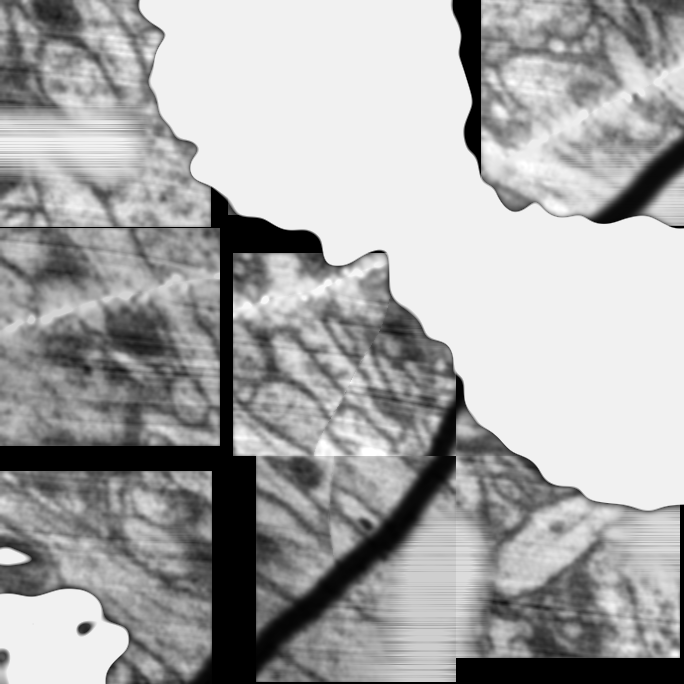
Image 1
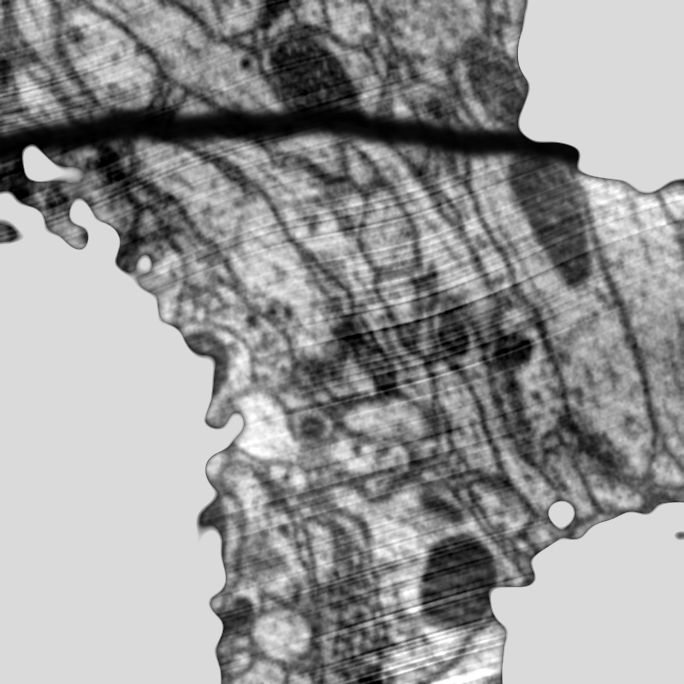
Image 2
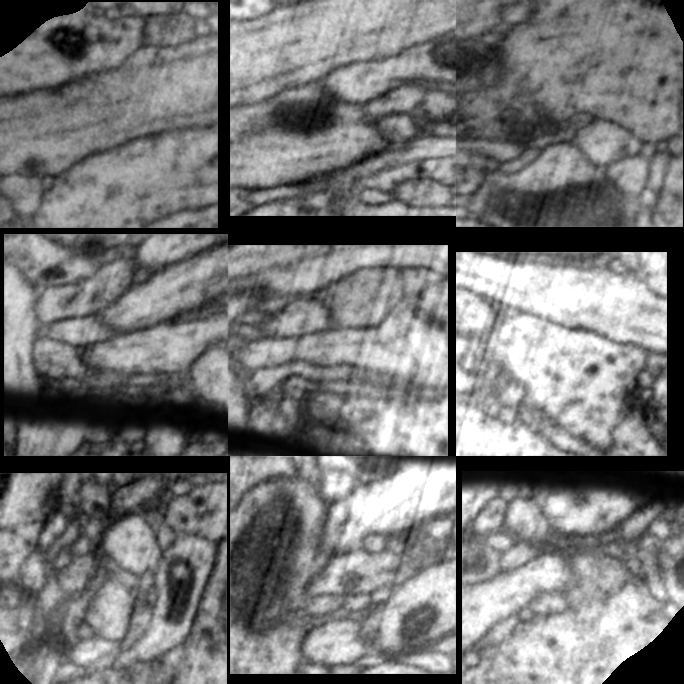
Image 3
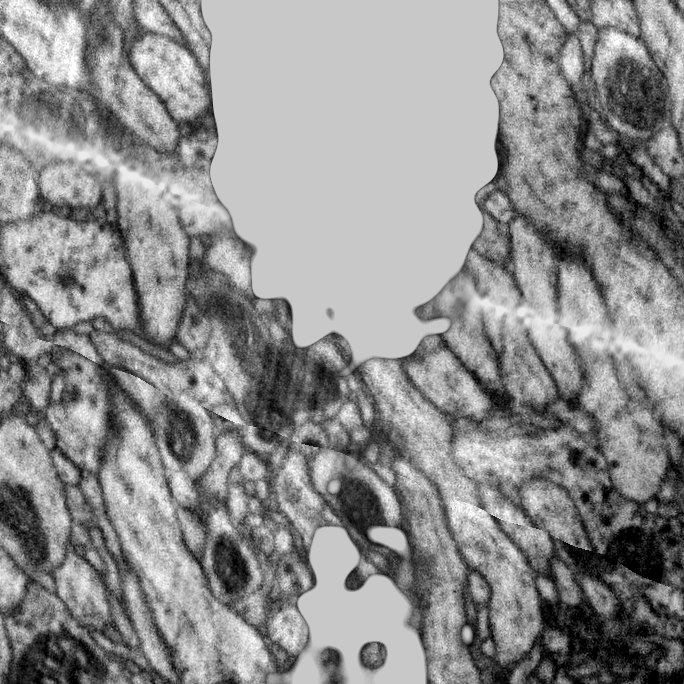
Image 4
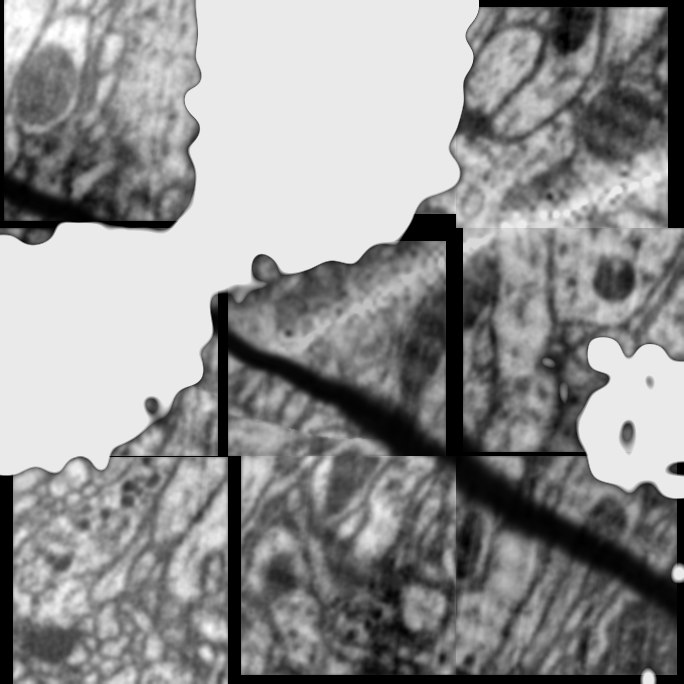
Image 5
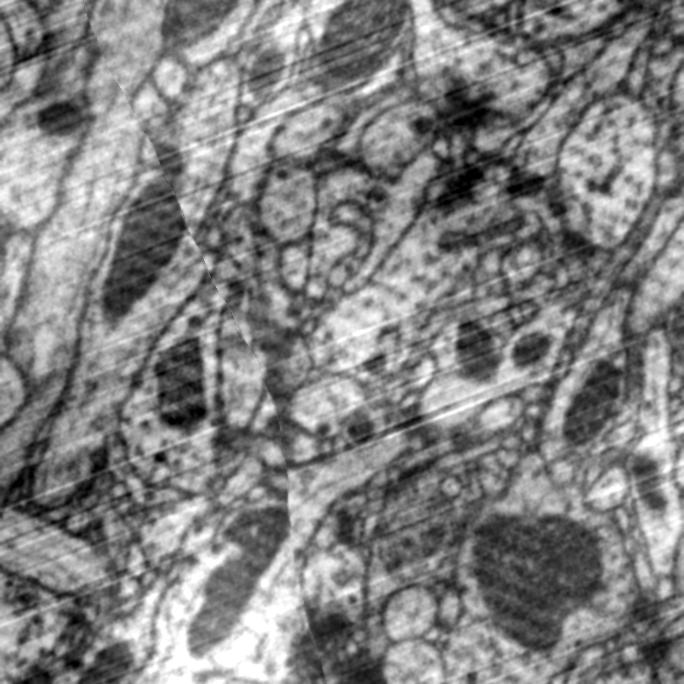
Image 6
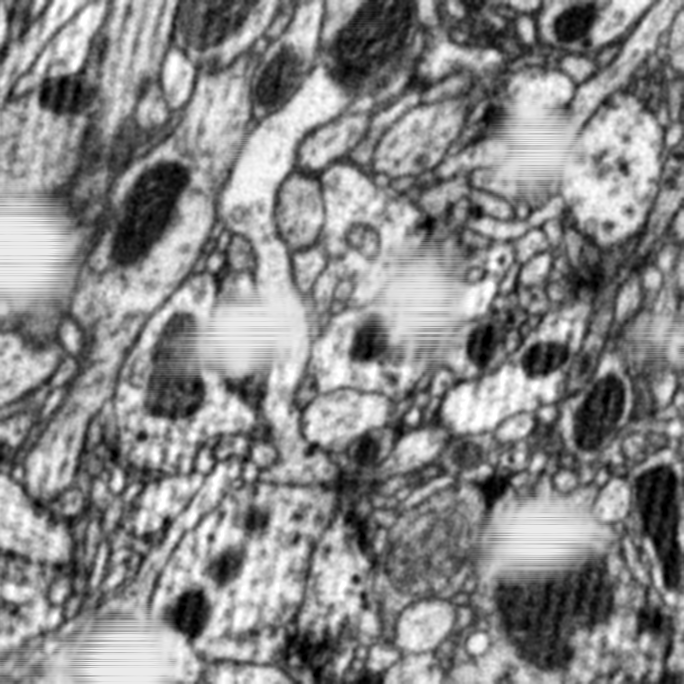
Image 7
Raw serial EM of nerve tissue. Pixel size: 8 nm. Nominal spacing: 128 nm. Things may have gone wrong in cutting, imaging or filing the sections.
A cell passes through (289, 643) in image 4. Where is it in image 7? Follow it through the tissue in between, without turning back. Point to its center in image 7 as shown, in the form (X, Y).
(422, 627)

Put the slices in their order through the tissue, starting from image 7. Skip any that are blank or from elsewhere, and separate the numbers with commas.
7, 6, 2, 3, 1, 5, 4

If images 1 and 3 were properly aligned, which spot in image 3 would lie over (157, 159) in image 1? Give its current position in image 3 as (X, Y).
(587, 411)

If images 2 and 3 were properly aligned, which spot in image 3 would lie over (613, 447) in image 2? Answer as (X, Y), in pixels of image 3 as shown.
(74, 222)

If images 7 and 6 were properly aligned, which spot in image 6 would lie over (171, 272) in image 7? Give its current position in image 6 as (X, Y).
(177, 290)

